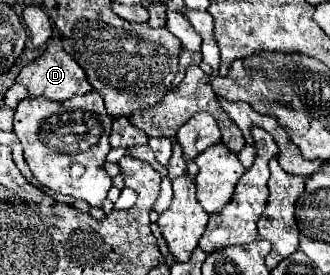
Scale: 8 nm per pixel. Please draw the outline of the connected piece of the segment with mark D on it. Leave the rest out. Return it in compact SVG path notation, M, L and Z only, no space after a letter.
M58 36L48 42L48 48L46 48L44 56L40 56L38 60L34 60L32 64L26 64L20 70L16 82L22 84L22 86L26 86L30 96L44 96L48 100L68 100L68 98L76 96L76 94L88 94L88 92L92 92L92 86L88 84L84 70L62 48Z

